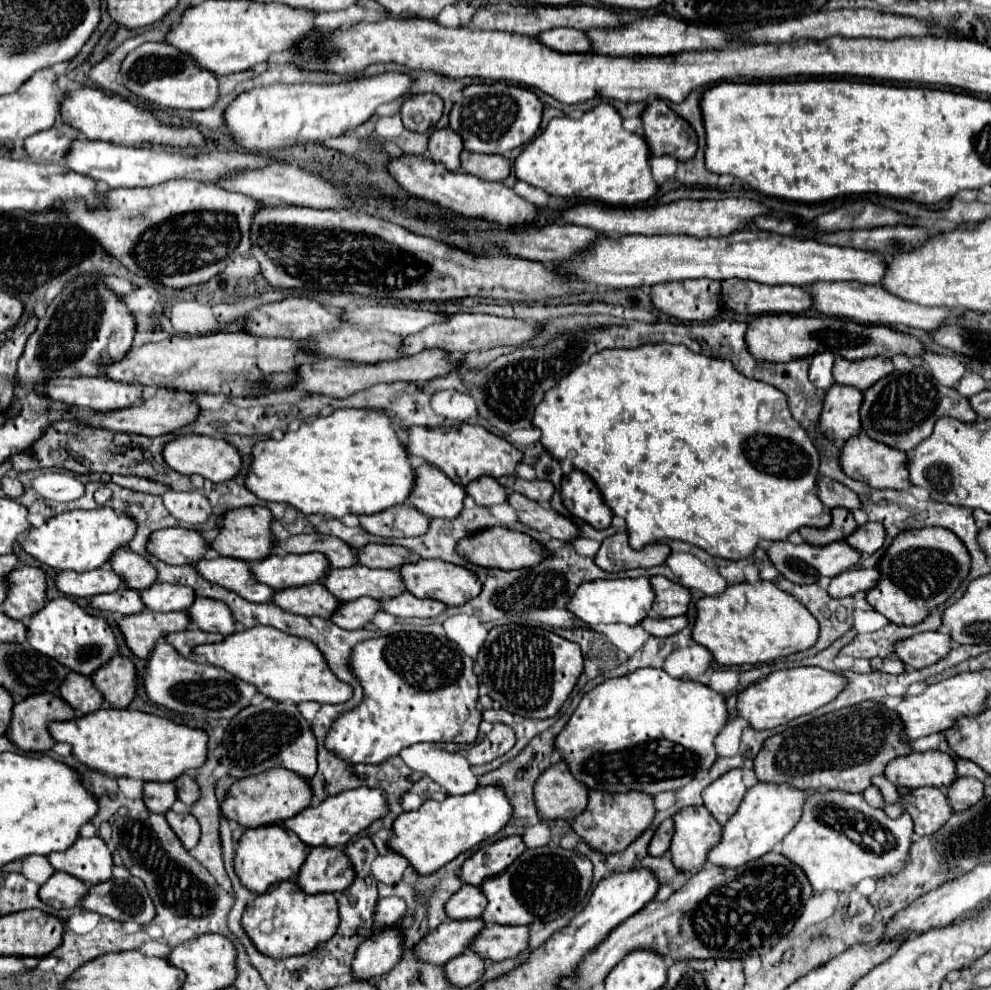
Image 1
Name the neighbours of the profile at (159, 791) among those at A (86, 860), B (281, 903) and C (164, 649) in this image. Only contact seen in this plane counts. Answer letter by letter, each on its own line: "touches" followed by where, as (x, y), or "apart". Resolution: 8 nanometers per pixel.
A: apart
B: apart
C: apart

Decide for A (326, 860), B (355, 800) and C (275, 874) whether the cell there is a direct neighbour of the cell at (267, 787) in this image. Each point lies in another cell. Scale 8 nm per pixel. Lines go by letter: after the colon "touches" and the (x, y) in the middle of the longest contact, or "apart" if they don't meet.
A: apart
B: touches (298, 812)
C: touches (264, 825)

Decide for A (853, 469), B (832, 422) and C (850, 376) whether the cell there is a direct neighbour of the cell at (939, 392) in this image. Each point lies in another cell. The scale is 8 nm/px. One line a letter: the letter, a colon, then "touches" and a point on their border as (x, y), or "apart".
A: touches (884, 443)
B: touches (859, 412)
C: touches (879, 380)

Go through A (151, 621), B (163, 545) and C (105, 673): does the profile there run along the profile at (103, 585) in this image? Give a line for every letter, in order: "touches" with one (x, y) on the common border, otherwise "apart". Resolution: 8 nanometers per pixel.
A: apart
B: apart
C: apart

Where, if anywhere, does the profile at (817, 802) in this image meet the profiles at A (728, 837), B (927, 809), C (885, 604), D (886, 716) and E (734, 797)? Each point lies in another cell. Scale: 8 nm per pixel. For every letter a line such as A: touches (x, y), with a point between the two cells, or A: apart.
A: touches (798, 818)
B: touches (899, 816)
C: apart
D: touches (839, 790)
E: apart

